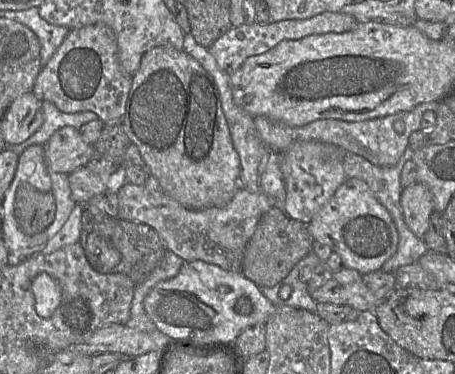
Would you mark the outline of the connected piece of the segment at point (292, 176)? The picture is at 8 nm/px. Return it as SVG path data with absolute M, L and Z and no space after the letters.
M314 140L296 142L281 153L280 168L286 193L283 210L290 218L307 225L331 199L336 189L347 179L343 168L346 153L334 144Z

